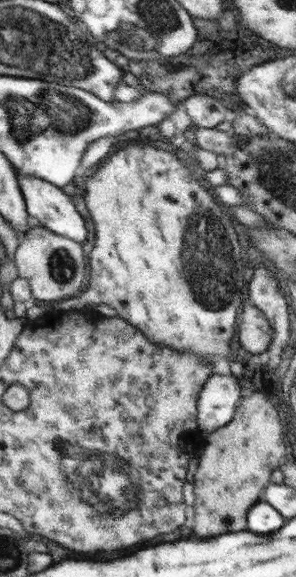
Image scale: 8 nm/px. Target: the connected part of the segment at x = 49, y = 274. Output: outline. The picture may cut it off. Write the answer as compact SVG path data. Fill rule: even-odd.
M39 223L20 241L16 252L20 277L30 280L37 299L54 305L80 295L82 284L88 276L84 243L56 234L54 230Z

